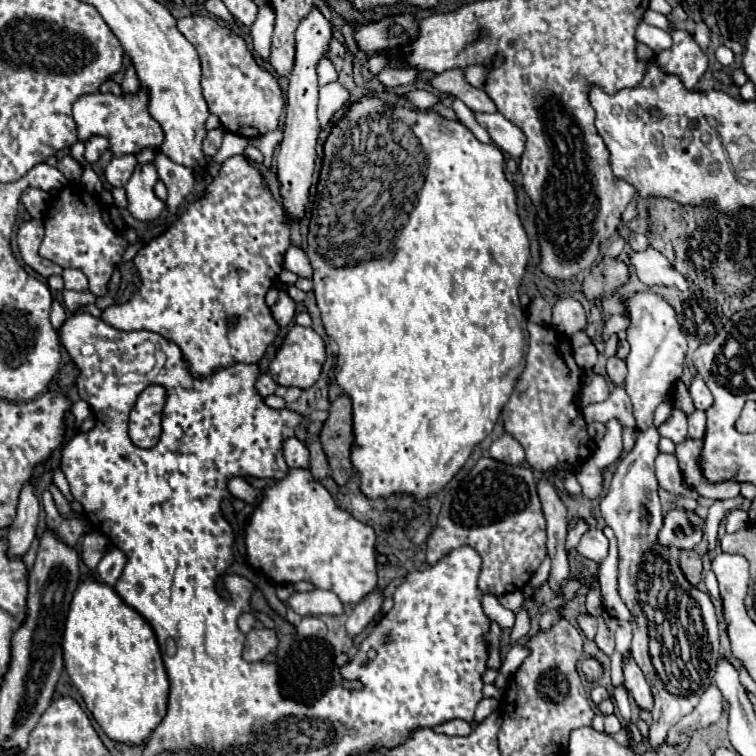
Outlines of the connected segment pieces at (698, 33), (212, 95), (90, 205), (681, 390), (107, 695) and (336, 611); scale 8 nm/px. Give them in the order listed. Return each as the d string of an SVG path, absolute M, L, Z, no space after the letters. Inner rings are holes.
M698 22L698 24L696 24L696 30L694 30L694 40L698 42L698 46L700 46L702 50L706 50L708 40L710 40L710 30L708 30L708 26L706 26L704 22Z
M186 16L178 20L178 30L196 48L202 62L202 94L212 114L220 118L222 128L244 138L256 138L272 132L284 112L284 92L274 74L264 70L248 50L244 38L230 28L214 22L210 16Z
M74 188L74 192L60 192L56 206L50 204L48 208L44 226L46 236L40 246L40 256L52 260L62 268L80 268L90 282L90 292L98 298L106 296L114 266L122 260L128 248L128 240L124 238L124 234L118 236L118 232L104 222L100 204L80 188Z
M678 380L678 382L676 382L672 398L674 398L674 404L676 404L676 406L678 406L678 408L680 408L682 412L690 414L690 412L694 410L694 404L692 404L692 398L690 398L690 394L688 394L688 388L686 388L686 384L684 384L682 380Z
M88 574L76 588L64 628L64 666L110 740L142 744L166 716L168 676L152 626L114 588Z
M312 590L312 592L296 592L286 600L286 604L300 616L340 616L344 614L344 606L334 592L328 590Z

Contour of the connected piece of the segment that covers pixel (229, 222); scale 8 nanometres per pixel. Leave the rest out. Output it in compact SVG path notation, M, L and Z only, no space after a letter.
M238 154L238 156L232 156L228 158L218 174L214 176L214 180L206 186L204 194L198 196L194 202L188 204L188 208L184 210L184 214L174 220L164 234L156 236L154 240L150 240L146 246L142 246L138 250L138 254L134 256L134 264L140 272L140 280L142 280L142 286L138 290L138 294L126 302L126 304L120 304L120 306L110 306L106 310L102 310L102 320L106 324L110 324L112 328L118 328L118 330L152 330L156 334L162 334L164 338L176 342L184 354L184 358L188 360L190 364L190 370L194 376L206 376L210 374L212 370L216 368L224 368L224 366L230 366L230 364L236 364L236 362L246 362L246 364L254 364L254 362L260 362L262 356L266 354L268 346L274 344L274 340L278 338L280 334L280 326L276 324L276 320L272 318L272 312L270 308L266 306L264 298L266 298L266 292L274 286L274 282L278 280L280 272L282 272L282 262L284 262L284 252L290 248L292 240L290 240L290 224L284 220L284 208L274 200L266 180L262 178L260 170L256 166L250 164L250 160L244 156L244 154Z

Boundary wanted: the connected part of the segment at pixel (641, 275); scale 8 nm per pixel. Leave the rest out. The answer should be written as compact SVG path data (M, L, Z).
M654 248L630 254L630 266L636 278L646 286L676 286L680 290L690 290L690 282L678 274L672 264Z

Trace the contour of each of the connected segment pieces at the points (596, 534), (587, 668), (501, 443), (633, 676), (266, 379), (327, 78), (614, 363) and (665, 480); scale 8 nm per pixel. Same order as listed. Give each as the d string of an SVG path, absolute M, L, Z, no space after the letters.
M588 528L580 540L580 544L576 546L578 556L600 562L606 558L608 554L608 538L602 534L600 528Z
M594 658L584 660L582 670L584 670L584 674L586 674L588 680L596 680L596 678L600 678L600 674L602 674L602 672L600 672L600 664L598 664Z
M504 432L500 438L496 438L490 446L490 456L500 462L508 464L524 464L524 448L518 440L514 440L508 432Z
M630 658L630 662L624 666L624 682L626 682L626 688L628 692L632 694L634 702L638 704L640 710L652 710L652 690L650 690L650 684L648 680L644 678L644 674L640 672L640 668L634 664L634 660Z
M262 374L260 378L258 378L258 382L256 382L256 390L260 392L260 396L270 396L270 394L274 394L274 390L276 390L276 382L272 380L272 376L270 374Z
M320 58L320 62L318 62L318 82L328 84L328 82L332 82L336 78L338 78L338 74L336 74L332 62L328 58Z
M616 356L610 358L608 364L606 364L606 374L608 374L608 378L616 386L622 386L624 384L624 378L626 378L626 364L624 364L624 360L620 360Z
M666 452L658 454L658 458L656 458L656 478L658 478L660 488L664 488L670 494L698 498L698 494L694 490L684 486L682 472L678 468L678 462L676 462L674 454L666 454Z

